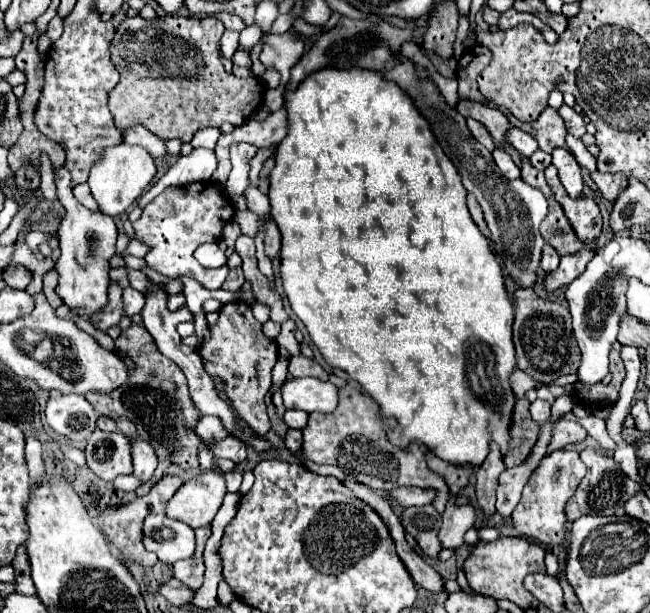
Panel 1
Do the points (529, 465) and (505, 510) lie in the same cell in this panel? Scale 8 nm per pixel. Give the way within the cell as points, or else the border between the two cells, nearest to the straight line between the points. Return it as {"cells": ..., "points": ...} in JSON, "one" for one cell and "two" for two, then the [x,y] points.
{"cells":"one","points":[[508,508]]}

